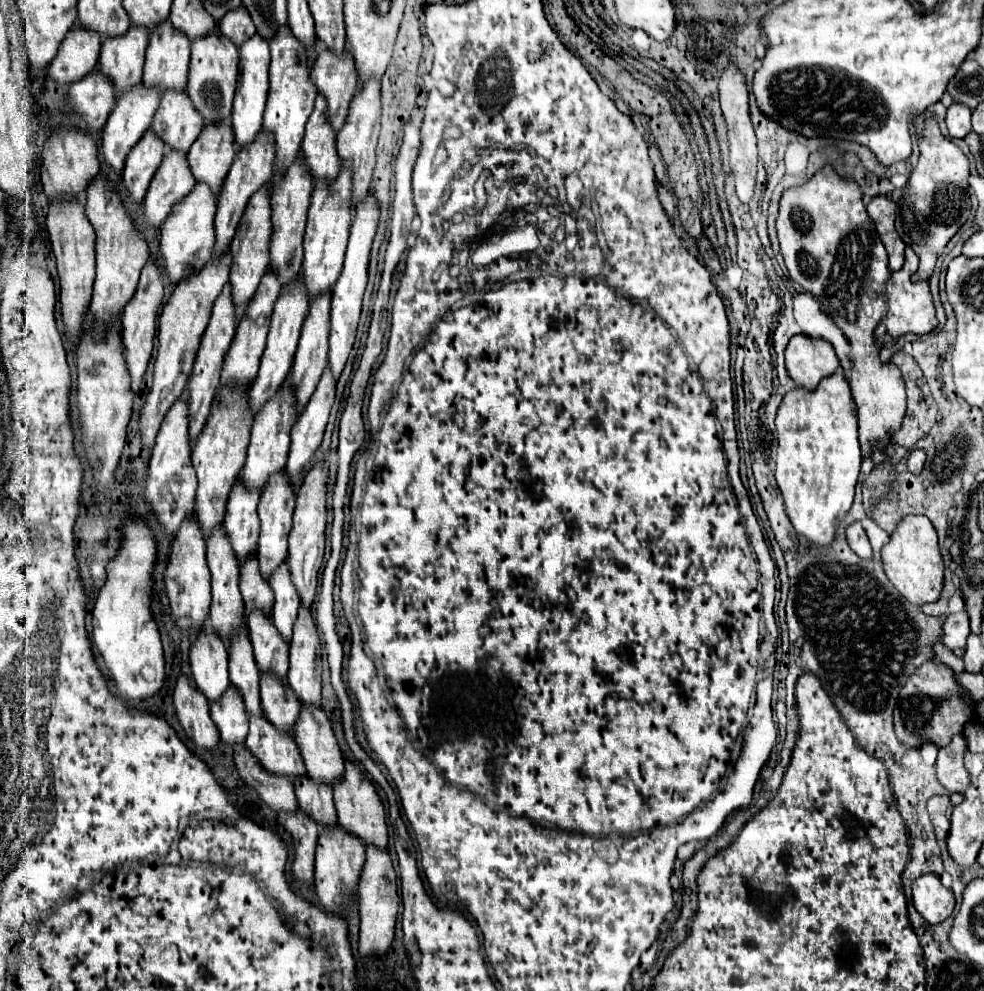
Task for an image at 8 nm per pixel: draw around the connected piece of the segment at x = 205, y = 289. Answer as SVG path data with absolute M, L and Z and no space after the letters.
M228 248L228 254L220 258L220 262L208 262L208 266L196 270L192 278L180 280L180 284L174 286L174 292L170 300L164 304L162 314L160 314L160 324L158 324L158 338L160 338L160 348L158 348L158 358L154 362L154 384L152 390L148 392L146 404L142 406L140 412L140 432L142 432L142 444L152 448L154 438L160 430L160 424L170 410L170 406L182 396L188 374L192 372L192 362L196 360L196 350L200 346L200 338L208 326L210 314L214 300L222 292L224 284L228 282L228 270L232 266L232 252Z

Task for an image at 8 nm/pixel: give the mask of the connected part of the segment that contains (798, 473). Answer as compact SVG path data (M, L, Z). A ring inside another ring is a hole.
M842 372L824 378L816 390L790 390L778 406L776 480L794 528L818 546L828 546L834 540L836 518L846 514L854 502L862 456L856 414L852 412L854 400Z

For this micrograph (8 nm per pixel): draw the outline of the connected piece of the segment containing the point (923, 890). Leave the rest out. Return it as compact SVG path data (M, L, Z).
M924 874L912 884L914 906L922 914L922 918L930 924L944 922L952 912L956 898L952 890L944 888L936 874Z

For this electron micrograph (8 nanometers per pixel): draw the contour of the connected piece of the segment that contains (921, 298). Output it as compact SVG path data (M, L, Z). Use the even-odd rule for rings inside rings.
M906 248L906 262L898 272L892 272L888 280L888 314L882 318L882 324L888 328L892 338L900 338L904 334L930 334L938 326L934 302L928 284L922 282L912 282L910 276L918 270L918 256L914 254L912 248Z

